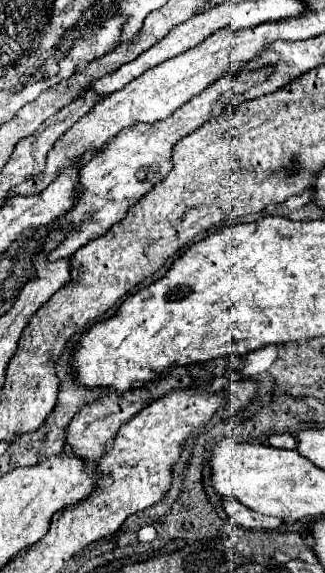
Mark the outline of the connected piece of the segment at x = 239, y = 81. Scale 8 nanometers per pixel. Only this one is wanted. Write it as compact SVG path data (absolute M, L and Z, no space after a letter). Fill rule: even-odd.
M260 67L260 69L246 69L238 75L226 75L218 79L218 83L212 83L202 95L190 99L190 103L182 105L176 113L172 113L168 119L156 121L156 123L138 123L136 127L128 127L122 133L118 133L110 143L106 143L98 155L94 155L88 163L82 165L80 169L80 199L78 205L70 211L70 215L64 215L56 225L64 223L74 223L80 225L78 233L70 233L64 243L56 251L48 255L50 261L62 259L62 257L72 257L78 247L86 245L90 239L98 239L98 235L104 235L110 225L118 223L126 215L126 211L138 203L156 183L160 183L172 169L172 147L198 127L202 127L206 121L210 121L214 115L222 111L220 105L220 95L226 93L228 89L234 93L244 93L252 85L260 85L274 73L274 67ZM110 145L110 147L108 147Z

